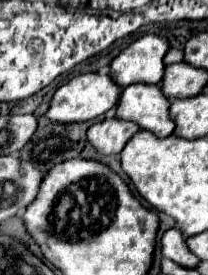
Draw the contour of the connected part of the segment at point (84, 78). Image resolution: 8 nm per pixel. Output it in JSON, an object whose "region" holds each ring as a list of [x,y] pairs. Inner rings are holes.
{"region":[[[84,73],[68,83],[64,83],[52,97],[50,109],[48,109],[48,119],[58,121],[58,123],[78,123],[78,121],[88,121],[104,115],[108,109],[116,107],[120,99],[120,85],[114,83],[110,75],[100,75],[100,73]]]}

